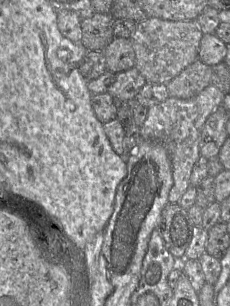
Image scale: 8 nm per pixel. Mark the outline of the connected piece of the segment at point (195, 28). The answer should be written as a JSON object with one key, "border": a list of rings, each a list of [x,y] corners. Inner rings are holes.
{"border":[[[152,17],[140,21],[131,36],[135,66],[147,83],[167,84],[198,59],[203,33],[196,20],[169,21]]]}

